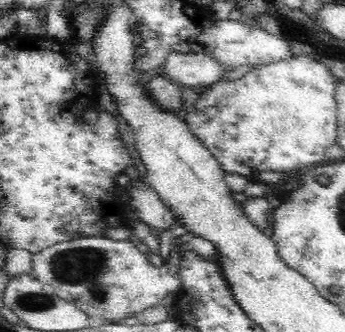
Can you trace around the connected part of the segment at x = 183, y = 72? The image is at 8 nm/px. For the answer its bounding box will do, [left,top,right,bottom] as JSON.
[160,52,228,87]

